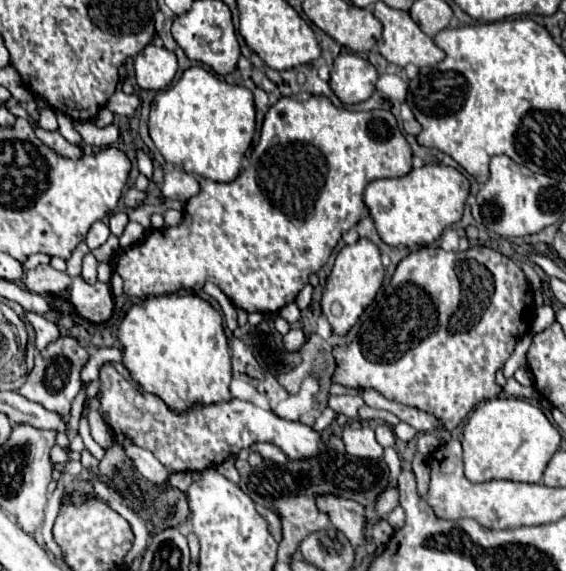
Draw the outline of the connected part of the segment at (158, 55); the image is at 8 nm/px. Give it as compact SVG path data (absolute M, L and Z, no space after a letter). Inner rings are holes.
M147 45L135 57L135 81L141 89L165 89L177 71L177 57L175 53L167 51L165 47Z

